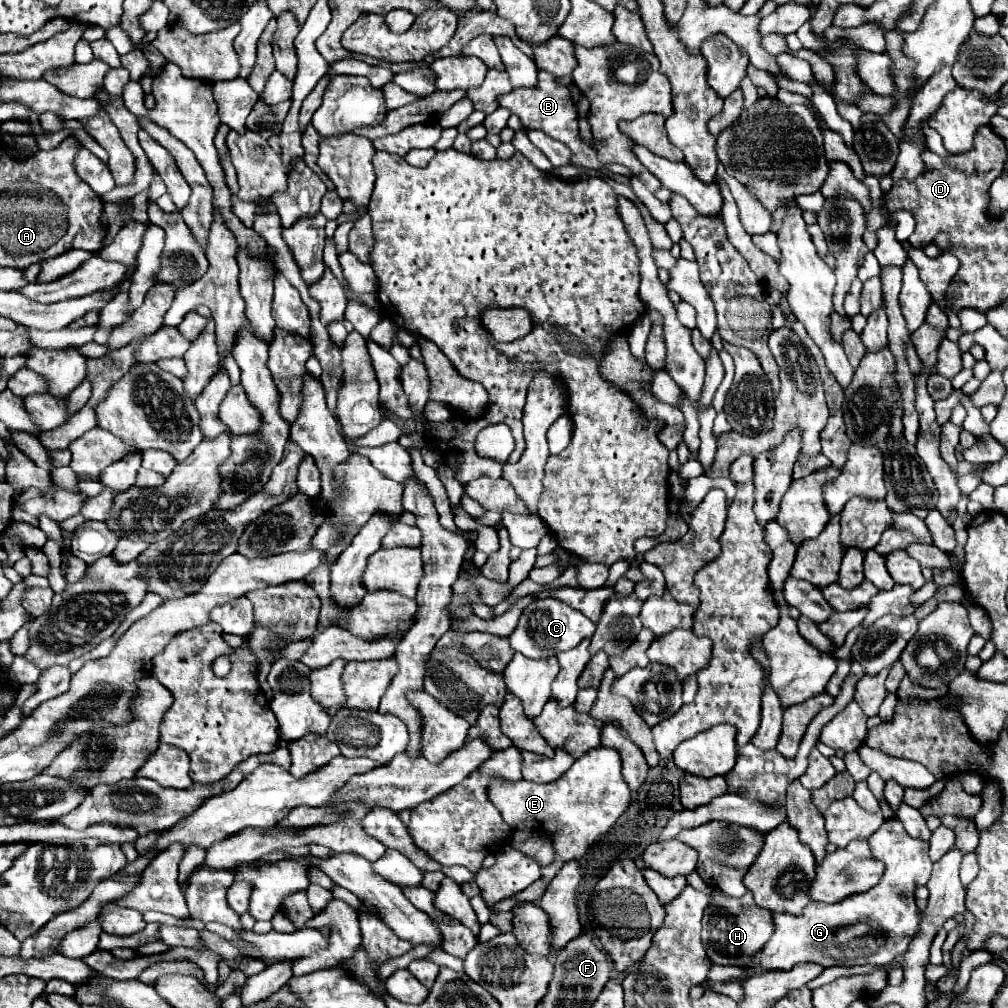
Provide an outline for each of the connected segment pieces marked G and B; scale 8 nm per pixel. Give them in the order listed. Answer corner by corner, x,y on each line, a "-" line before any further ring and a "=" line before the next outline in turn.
890,818
868,838
868,844
872,856
886,864
884,878
878,886
862,894
852,894
836,904
812,902
800,916
774,914
774,936
754,956
754,968
746,970
748,976
766,970
790,970
800,962
818,962
822,966
880,966
908,950
914,938
912,930
916,934
922,920
912,895
917,887
927,884
932,873
929,843
908,836
902,822
=
540,70
536,86
532,86
532,88
514,88
512,92
498,96
498,104
502,108
510,110
512,114
516,114
522,120
522,126
526,130
530,130
530,128
532,130
542,130
550,138
564,142
574,154
574,160
572,160
574,164
584,166
584,168
596,168
596,170
602,168
602,162
598,160
596,150
578,140
578,112
572,104
568,88
564,84
560,84
560,80
554,74

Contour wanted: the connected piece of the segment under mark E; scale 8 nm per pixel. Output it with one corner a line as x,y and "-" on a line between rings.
598,746
578,758
562,778
550,784
524,778
518,782
494,778
488,786
488,798
500,810
510,828
546,832
558,852
556,862
566,862
580,860
584,852
612,828
630,804
630,788
622,776
620,754
614,748

